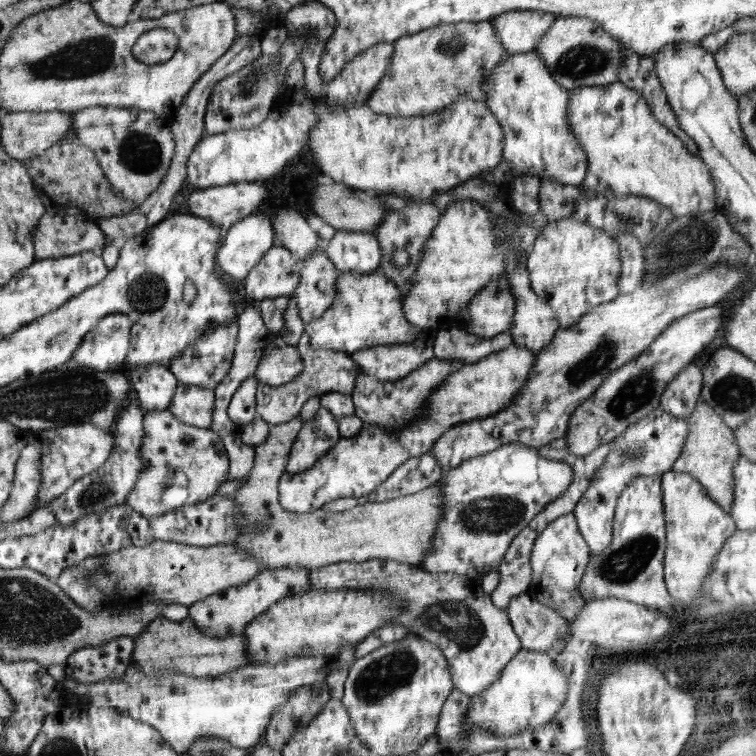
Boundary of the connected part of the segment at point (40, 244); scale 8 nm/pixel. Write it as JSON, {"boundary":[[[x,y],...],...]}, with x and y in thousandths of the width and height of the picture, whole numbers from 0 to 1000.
{"boundary":[[[60,283],[45,306],[48,343],[75,343],[138,329],[143,315],[126,292]]]}

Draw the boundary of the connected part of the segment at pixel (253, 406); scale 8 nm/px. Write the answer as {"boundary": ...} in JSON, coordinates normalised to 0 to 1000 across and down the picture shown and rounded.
{"boundary":[[[339,497],[325,500],[323,508],[315,512],[303,534],[303,552],[317,563],[333,561],[340,548],[340,508]]]}

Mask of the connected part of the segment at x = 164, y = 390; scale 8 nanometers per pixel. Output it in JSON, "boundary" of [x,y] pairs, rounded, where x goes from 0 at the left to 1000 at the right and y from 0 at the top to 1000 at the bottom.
{"boundary":[[[206,481],[183,483],[176,488],[169,487],[168,491],[188,541],[224,541],[238,511],[238,503],[224,485]]]}

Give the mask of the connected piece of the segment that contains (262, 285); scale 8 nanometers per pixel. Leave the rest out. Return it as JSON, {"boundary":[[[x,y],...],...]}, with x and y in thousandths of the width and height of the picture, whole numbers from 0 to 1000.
{"boundary":[[[362,323],[317,374],[319,388],[339,397],[378,393],[397,377],[397,347],[378,327]]]}

